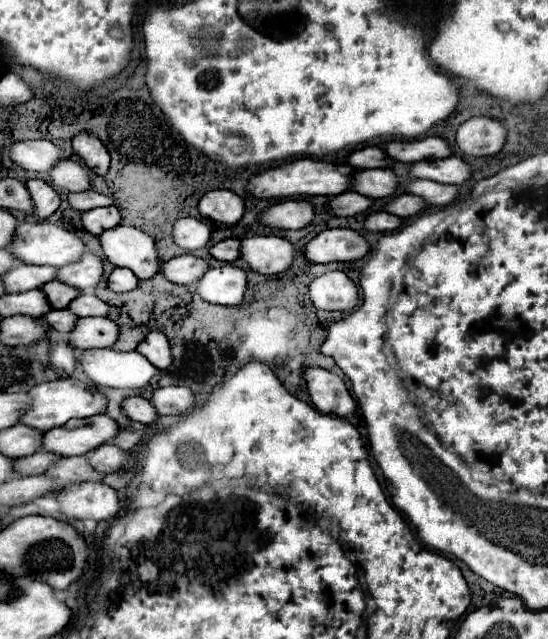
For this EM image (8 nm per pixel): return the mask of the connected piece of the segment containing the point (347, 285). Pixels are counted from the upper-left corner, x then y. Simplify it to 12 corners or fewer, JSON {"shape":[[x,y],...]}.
{"shape":[[325,272],[309,284],[321,310],[349,312],[359,292],[345,272]]}

